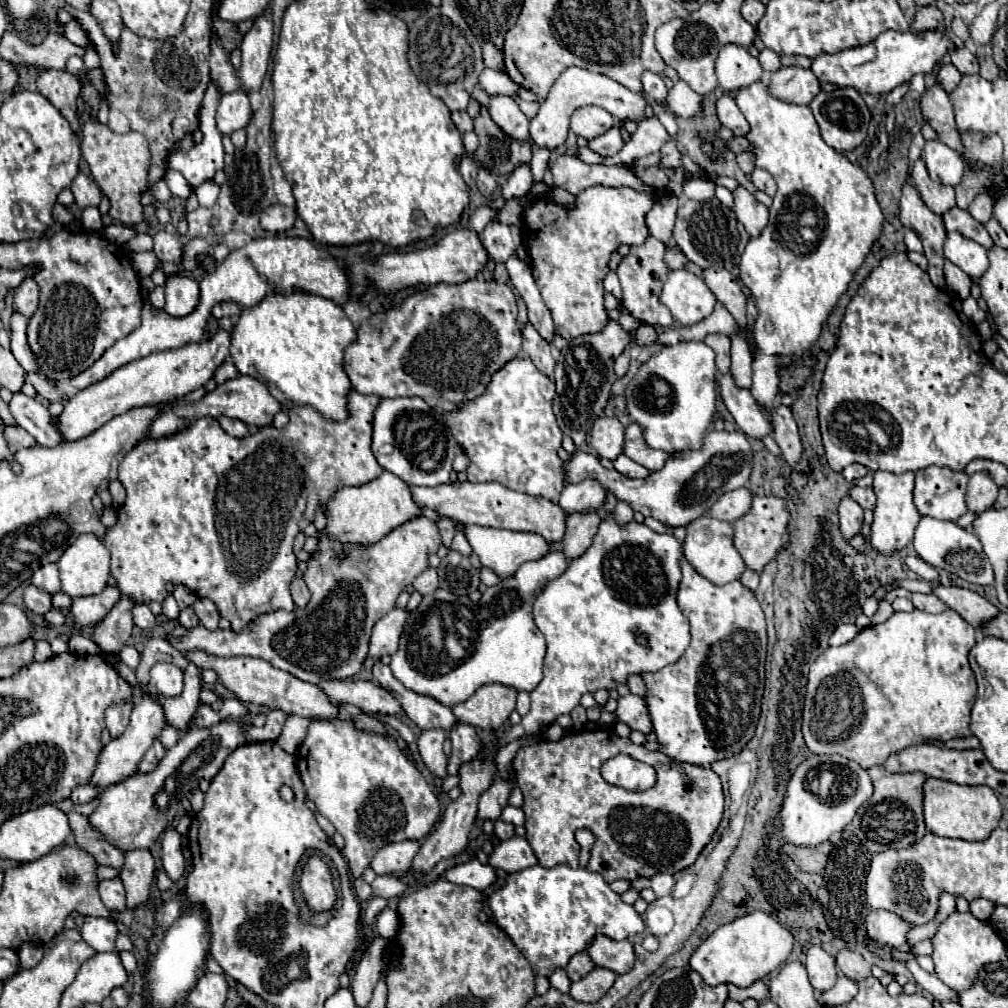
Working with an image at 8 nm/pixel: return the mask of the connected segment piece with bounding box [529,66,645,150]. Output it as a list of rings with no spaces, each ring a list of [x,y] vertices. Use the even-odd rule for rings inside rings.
[[[573,66],[573,68],[565,70],[565,80],[557,80],[551,86],[549,96],[541,102],[541,108],[539,108],[537,116],[531,120],[531,126],[529,126],[531,140],[539,148],[547,148],[547,150],[561,148],[567,140],[569,118],[571,118],[573,110],[581,108],[583,104],[597,104],[597,106],[605,108],[607,112],[611,112],[615,118],[621,118],[621,120],[643,116],[643,108],[645,108],[645,100],[643,100],[641,94],[635,94],[635,92],[627,90],[625,86],[621,86],[619,82],[615,82],[615,80],[603,76],[603,74],[595,74],[595,72],[585,70],[585,68],[575,68]]]

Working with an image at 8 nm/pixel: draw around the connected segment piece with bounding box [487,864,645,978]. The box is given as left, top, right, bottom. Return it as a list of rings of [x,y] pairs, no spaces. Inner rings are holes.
[[[537,864],[521,872],[509,874],[505,886],[487,896],[487,906],[491,910],[493,922],[511,938],[517,950],[521,950],[533,974],[545,978],[549,978],[557,968],[565,968],[573,954],[585,952],[589,942],[597,934],[609,936],[613,940],[625,940],[627,936],[645,930],[643,918],[635,912],[631,904],[625,904],[621,896],[609,888],[609,884],[601,878],[601,874],[589,872],[585,868],[569,868],[565,864],[553,868],[543,868]]]

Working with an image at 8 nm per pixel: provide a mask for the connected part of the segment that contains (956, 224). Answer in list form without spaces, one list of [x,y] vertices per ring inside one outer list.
[[[955,206],[955,208],[951,208],[951,210],[943,216],[943,222],[945,222],[945,228],[947,228],[949,232],[955,230],[955,232],[959,232],[959,234],[963,234],[963,236],[975,240],[977,244],[985,246],[987,250],[993,246],[993,240],[991,240],[991,236],[987,234],[985,226],[979,224],[967,210],[961,210],[961,208]]]

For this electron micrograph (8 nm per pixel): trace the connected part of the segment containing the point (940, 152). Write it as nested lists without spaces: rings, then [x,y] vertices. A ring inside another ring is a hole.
[[[927,140],[921,158],[935,182],[949,186],[957,186],[961,182],[965,168],[963,158],[959,158],[959,152],[945,146],[941,140]]]

